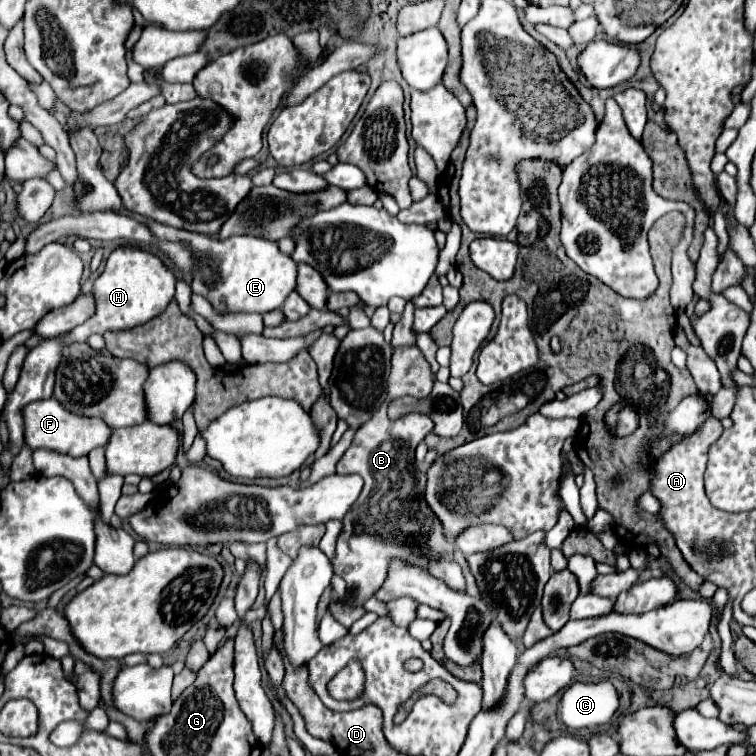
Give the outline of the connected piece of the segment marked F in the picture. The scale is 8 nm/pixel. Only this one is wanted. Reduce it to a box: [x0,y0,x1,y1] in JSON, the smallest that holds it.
[22,397,112,457]

